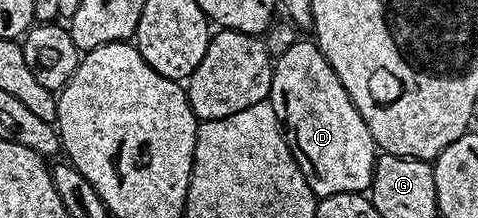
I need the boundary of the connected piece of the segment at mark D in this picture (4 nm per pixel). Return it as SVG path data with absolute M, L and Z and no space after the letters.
M298 40L283 56L274 59L269 101L273 112L281 115L287 146L291 149L297 168L301 168L301 176L305 176L305 184L309 184L316 199L334 194L362 194L370 191L377 157L375 141L361 112L357 112L349 92L345 92L337 72L333 72L314 41Z

